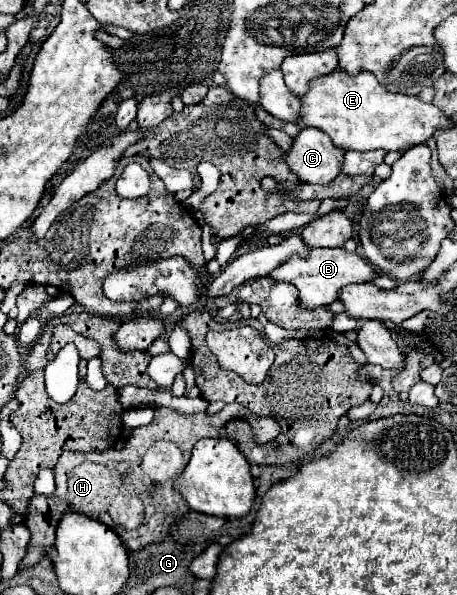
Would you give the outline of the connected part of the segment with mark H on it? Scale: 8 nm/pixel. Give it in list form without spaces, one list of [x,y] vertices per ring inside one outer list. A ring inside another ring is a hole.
[[[233,402],[226,404],[218,413],[195,413],[181,415],[167,407],[155,409],[155,429],[153,421],[145,427],[133,429],[121,451],[89,451],[89,453],[73,453],[65,451],[55,465],[55,481],[57,489],[53,495],[35,495],[29,503],[29,525],[31,539],[27,545],[27,553],[19,563],[19,571],[31,569],[43,555],[47,555],[49,547],[55,545],[55,529],[65,513],[83,513],[107,527],[111,527],[125,543],[129,551],[139,551],[147,545],[163,541],[171,525],[175,525],[181,517],[185,517],[191,509],[183,495],[173,489],[175,479],[185,469],[191,457],[191,447],[201,437],[219,437],[221,428],[235,418],[244,418],[251,422],[254,440],[257,443],[268,443],[279,435],[279,425],[271,417],[253,417],[245,407]]]

